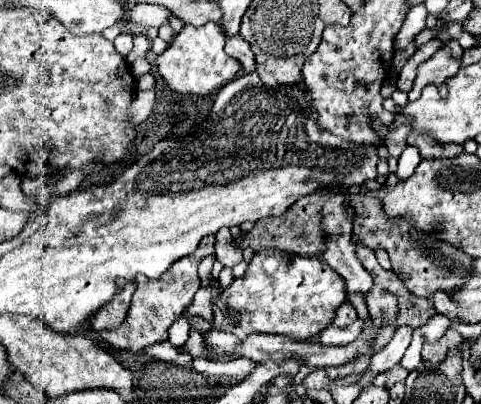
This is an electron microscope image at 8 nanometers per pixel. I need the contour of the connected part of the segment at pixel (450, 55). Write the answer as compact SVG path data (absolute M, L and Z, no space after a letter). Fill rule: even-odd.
M447 41L443 47L425 63L419 65L413 89L409 91L409 101L417 101L421 97L423 87L435 85L441 93L447 89L447 81L459 71L463 57L463 47L457 41Z

